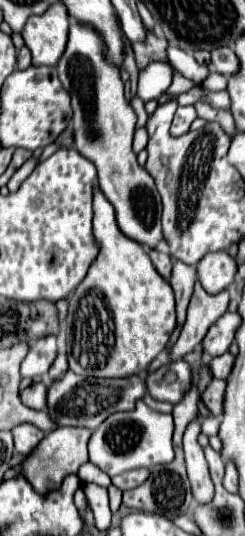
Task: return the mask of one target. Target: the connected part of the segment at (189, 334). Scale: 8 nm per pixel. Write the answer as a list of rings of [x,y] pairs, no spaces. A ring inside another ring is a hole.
[[[195,283],[195,291],[189,303],[189,311],[187,311],[187,321],[181,329],[181,335],[177,339],[177,343],[171,347],[167,359],[169,361],[179,361],[183,359],[187,353],[195,351],[203,337],[207,335],[209,327],[227,311],[229,305],[229,295],[207,295],[207,291],[203,291],[201,283]],[[217,299],[221,299],[221,309],[217,311]],[[201,303],[207,303],[207,307],[201,307]],[[213,303],[215,303],[215,311],[213,311]]]

